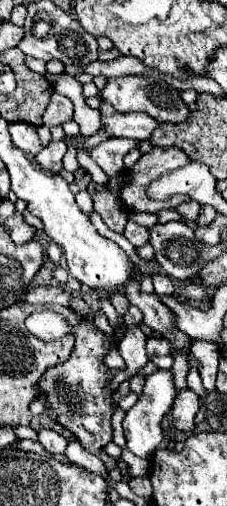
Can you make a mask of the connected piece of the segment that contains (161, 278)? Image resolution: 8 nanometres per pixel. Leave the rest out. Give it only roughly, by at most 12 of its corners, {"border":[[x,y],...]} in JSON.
{"border":[[150,274],[154,292],[174,296],[176,288],[172,278],[164,274]]}

